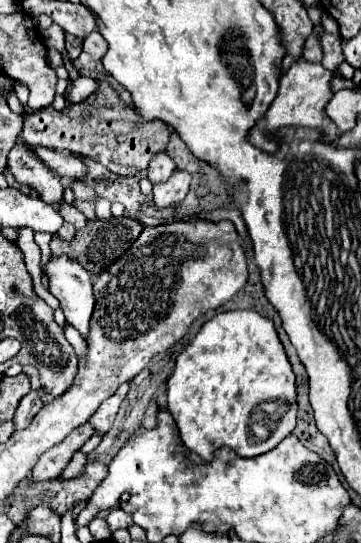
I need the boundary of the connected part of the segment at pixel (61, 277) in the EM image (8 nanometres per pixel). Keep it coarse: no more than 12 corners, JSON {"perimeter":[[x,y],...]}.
{"perimeter":[[52,258],[50,292],[66,320],[88,338],[96,304],[92,276]]}

